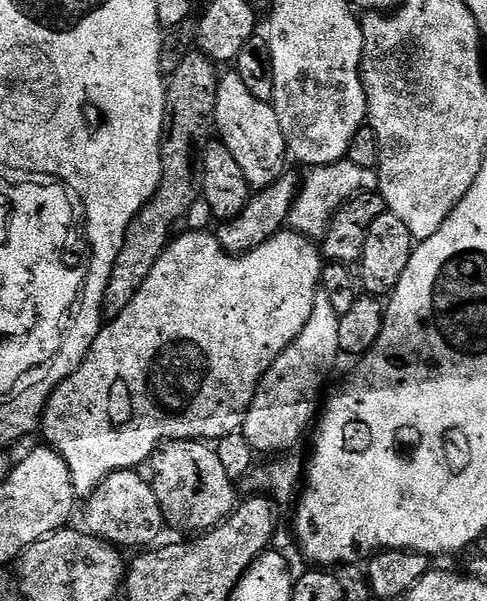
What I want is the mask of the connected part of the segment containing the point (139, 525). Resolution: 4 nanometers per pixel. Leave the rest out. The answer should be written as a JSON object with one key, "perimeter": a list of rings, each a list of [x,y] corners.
{"perimeter":[[[111,477],[102,482],[92,494],[85,496],[86,508],[82,511],[82,527],[94,539],[103,539],[110,543],[111,548],[123,549],[122,547],[138,547],[134,549],[146,549],[161,531],[164,531],[160,505],[156,501],[156,493],[150,489],[149,482],[134,477]]]}

